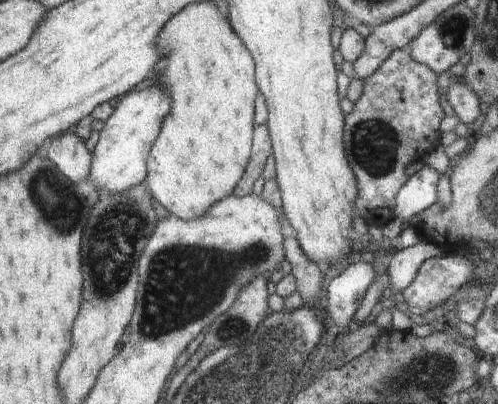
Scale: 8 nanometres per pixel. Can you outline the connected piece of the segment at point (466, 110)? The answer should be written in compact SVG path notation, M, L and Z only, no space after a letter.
M461 79L453 81L447 92L446 99L456 111L459 122L468 125L481 115L478 96L469 87L466 87Z

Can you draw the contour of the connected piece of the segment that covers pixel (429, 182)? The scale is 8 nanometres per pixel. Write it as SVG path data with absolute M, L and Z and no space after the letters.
M427 165L407 179L395 199L395 217L408 224L437 202L441 175Z

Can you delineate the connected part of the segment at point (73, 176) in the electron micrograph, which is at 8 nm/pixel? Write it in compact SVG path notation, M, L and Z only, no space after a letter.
M75 132L54 138L46 148L46 159L54 164L58 171L74 185L88 184L93 165L93 154L87 142Z

